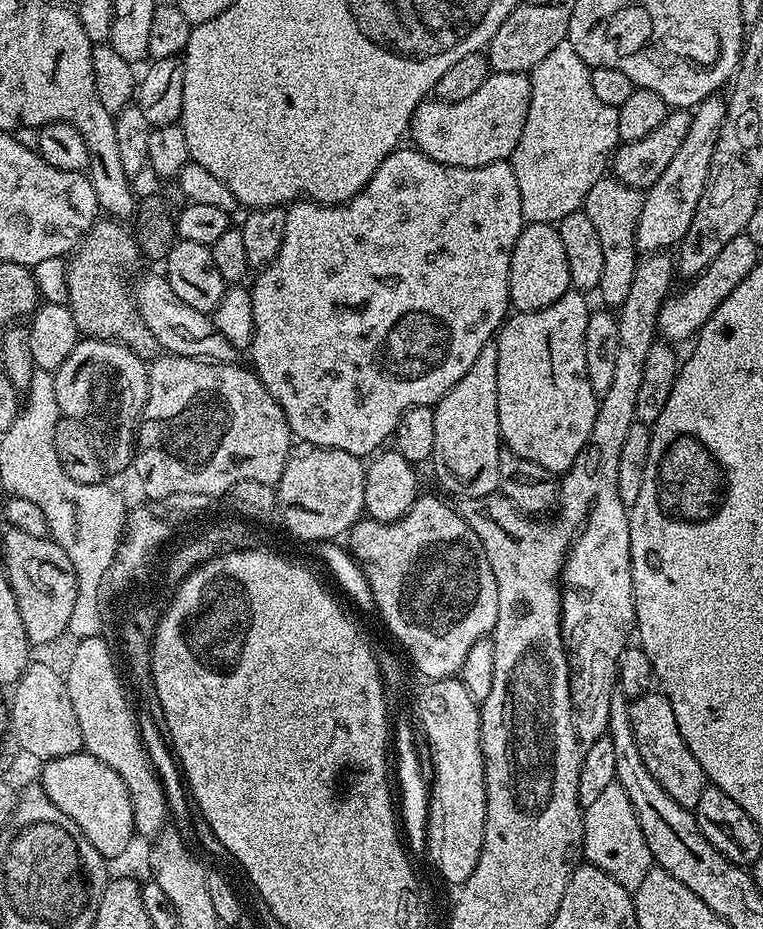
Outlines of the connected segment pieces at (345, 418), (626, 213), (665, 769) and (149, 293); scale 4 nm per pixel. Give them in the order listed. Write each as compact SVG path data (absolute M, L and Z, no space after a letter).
M397 147L396 151L390 152L382 162L382 166L378 166L374 178L370 178L370 182L364 187L364 190L345 201L344 204L318 204L315 200L303 199L287 205L286 234L282 238L280 249L269 264L265 264L255 273L256 281L250 284L254 308L253 334L250 345L252 364L250 363L250 368L262 382L262 386L266 386L266 390L272 395L274 402L278 402L278 406L282 406L282 414L286 414L286 422L290 426L293 437L305 444L346 450L346 454L354 454L361 458L371 457L373 453L387 445L384 444L387 440L389 443L393 439L398 426L398 418L402 418L402 414L406 410L410 410L414 406L434 406L437 404L456 385L458 378L462 378L462 374L466 374L466 370L470 370L470 366L474 366L474 358L478 358L478 354L482 354L482 346L493 343L496 333L500 331L500 325L504 323L510 312L508 302L510 254L514 254L514 242L518 242L518 234L524 229L526 223L522 214L522 194L518 194L518 178L514 178L514 170L508 160L499 160L477 168L459 168L458 166L446 166L442 162L434 162L426 154L416 151L415 147L404 147Z
M611 174L600 177L594 186L590 186L590 194L584 199L583 212L590 218L598 239L602 246L602 278L598 296L605 300L607 307L619 309L622 302L626 302L626 293L634 282L634 270L638 253L636 250L636 230L638 218L642 214L644 192L634 186L626 186Z
M649 690L631 701L628 713L638 744L638 754L642 756L646 770L650 770L658 786L662 786L662 790L666 790L666 794L670 794L678 806L695 810L702 790L709 787L708 775L702 766L698 766L698 758L690 754L690 746L686 746L686 738L682 738L682 730L678 730L678 722L674 719L674 710L668 697L659 691Z
M167 275L144 276L134 284L134 299L142 314L142 322L150 326L150 334L159 342L165 353L174 356L195 356L198 360L210 360L218 364L234 364L238 360L238 350L212 325L211 315L186 306L174 290L170 290Z

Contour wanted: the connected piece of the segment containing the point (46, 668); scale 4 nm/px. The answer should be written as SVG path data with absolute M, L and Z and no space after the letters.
M29 663L11 689L11 733L19 751L37 756L40 762L74 754L82 748L82 730L78 730L78 718L74 718L74 706L70 703L68 686L63 675L51 668L52 664Z

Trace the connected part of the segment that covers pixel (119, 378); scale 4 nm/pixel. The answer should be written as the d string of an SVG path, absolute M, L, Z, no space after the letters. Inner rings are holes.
M77 340L70 358L54 373L54 394L63 415L83 424L94 442L100 464L109 473L133 467L136 430L148 397L148 368L141 357L112 340Z

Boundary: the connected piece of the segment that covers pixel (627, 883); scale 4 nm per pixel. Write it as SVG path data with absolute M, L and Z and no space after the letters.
M618 783L606 786L594 803L583 809L583 813L583 859L614 878L614 882L623 888L635 890L654 866L654 861L650 846L646 846L644 841L642 826L638 826L638 814L634 814L634 806L630 806L630 794L626 794L626 790L622 790Z

